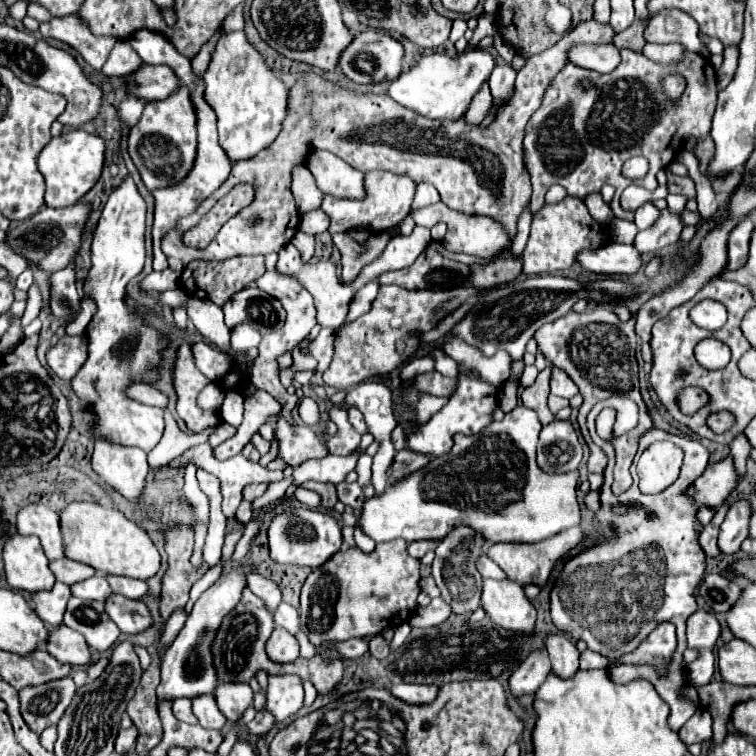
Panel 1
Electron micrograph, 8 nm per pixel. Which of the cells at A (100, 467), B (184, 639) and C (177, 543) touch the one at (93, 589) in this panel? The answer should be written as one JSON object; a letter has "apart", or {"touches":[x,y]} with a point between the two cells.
{"A":"apart","B":"apart","C":"apart"}

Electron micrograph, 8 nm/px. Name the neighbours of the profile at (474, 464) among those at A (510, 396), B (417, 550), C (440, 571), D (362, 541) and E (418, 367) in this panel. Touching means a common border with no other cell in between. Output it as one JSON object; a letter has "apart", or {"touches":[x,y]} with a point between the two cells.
{"A":{"touches":[513,408]},"B":{"touches":[424,539]},"C":{"touches":[470,530]},"D":{"touches":[366,533]},"E":"apart"}

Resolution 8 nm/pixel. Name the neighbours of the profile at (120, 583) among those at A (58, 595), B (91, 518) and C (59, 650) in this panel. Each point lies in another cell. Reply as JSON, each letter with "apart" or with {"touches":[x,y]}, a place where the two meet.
{"A":"apart","B":{"touches":[126,576]},"C":"apart"}

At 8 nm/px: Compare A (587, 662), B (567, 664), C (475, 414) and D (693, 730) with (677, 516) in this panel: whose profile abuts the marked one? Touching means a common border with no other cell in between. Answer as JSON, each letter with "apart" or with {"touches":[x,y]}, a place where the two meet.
{"A":{"touches":[600,654]},"B":{"touches":[567,636]},"C":"apart","D":{"touches":[688,719]}}

